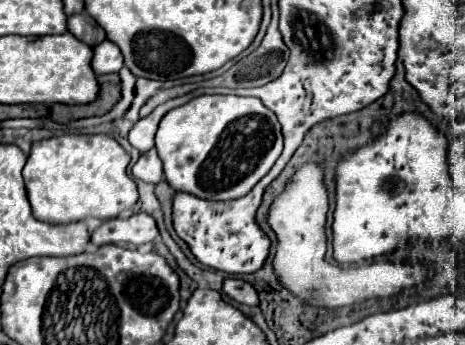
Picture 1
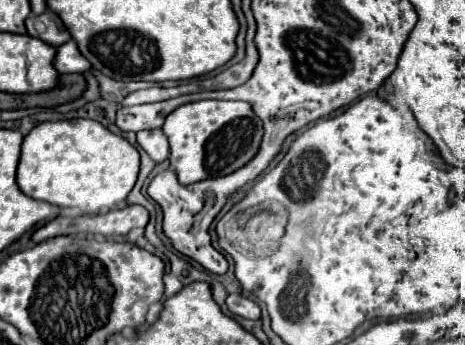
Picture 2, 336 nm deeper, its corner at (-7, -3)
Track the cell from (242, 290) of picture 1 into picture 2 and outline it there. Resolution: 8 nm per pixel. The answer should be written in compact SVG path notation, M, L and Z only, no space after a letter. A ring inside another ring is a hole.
M228 295L226 305L228 305L232 315L244 317L244 319L260 319L260 307L252 299L248 299L248 297Z

